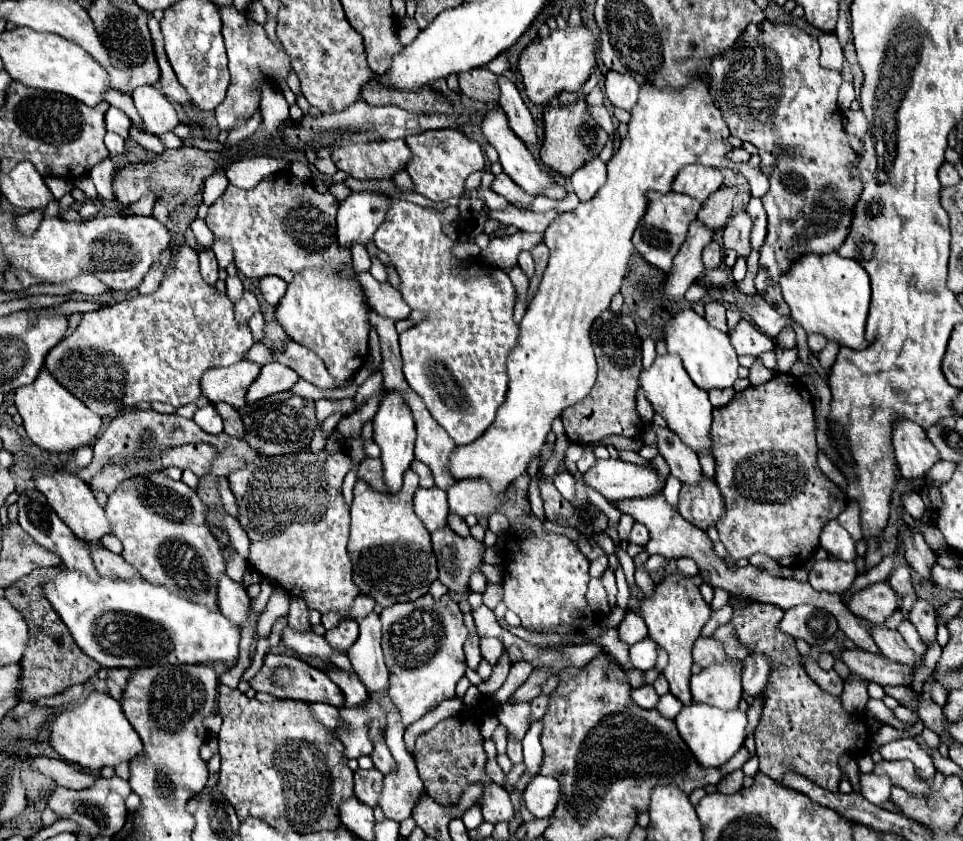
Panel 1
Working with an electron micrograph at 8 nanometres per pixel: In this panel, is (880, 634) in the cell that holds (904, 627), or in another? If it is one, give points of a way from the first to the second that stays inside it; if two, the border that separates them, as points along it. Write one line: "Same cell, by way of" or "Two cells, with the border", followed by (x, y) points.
Two cells, with the border (897, 630), (901, 633), (901, 636), (906, 641), (906, 644), (911, 648), (911, 651), (915, 652), (916, 658), (922, 658)

